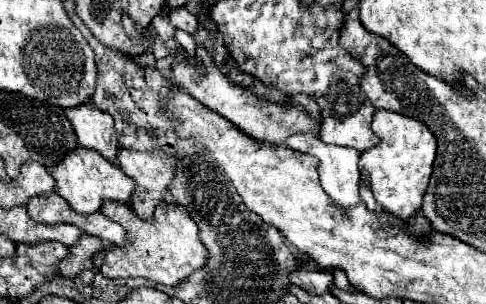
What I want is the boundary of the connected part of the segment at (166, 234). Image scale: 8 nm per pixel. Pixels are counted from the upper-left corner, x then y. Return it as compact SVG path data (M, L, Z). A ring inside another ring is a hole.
M104 201L102 213L112 221L124 225L126 229L126 243L122 247L110 245L102 253L94 255L96 269L100 269L108 279L142 277L166 287L176 287L178 283L188 279L188 275L208 263L208 249L204 247L198 235L198 227L188 215L188 209L182 205L162 203L160 207L156 207L156 215L152 217L152 221L140 219L130 209L130 205L116 201Z

